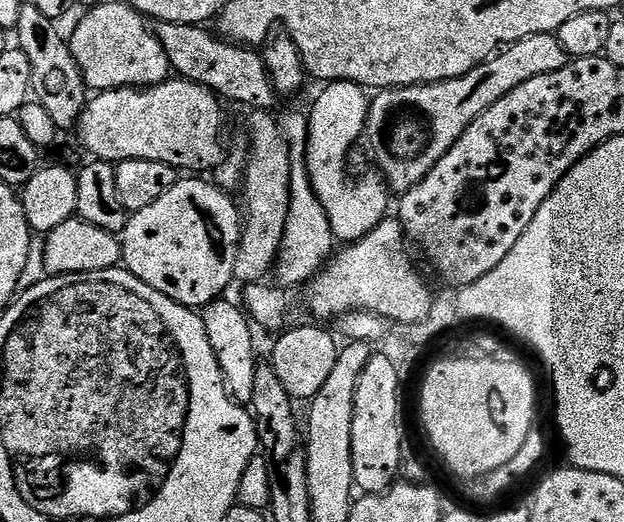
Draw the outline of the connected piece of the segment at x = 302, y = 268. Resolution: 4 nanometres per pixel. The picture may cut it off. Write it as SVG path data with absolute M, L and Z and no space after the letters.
M303 111L280 113L279 123L281 133L289 144L291 158L291 198L289 199L289 213L287 226L283 230L281 252L277 256L275 276L278 276L282 285L301 284L317 275L322 269L323 262L329 260L335 248L335 237L328 221L328 212L323 202L316 194L309 177L309 163L305 160L305 151L309 145L309 117Z

